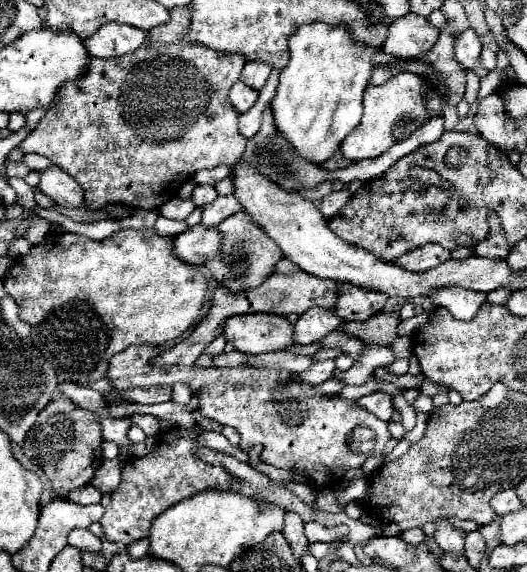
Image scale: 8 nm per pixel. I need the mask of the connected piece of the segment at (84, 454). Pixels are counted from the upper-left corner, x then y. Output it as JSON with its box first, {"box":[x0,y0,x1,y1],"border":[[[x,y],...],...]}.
{"box":[23,395,103,497],"border":[[[61,395],[39,413],[35,425],[27,433],[23,453],[37,461],[37,465],[45,471],[57,495],[65,497],[71,489],[83,487],[91,481],[93,473],[103,463],[101,443],[103,435],[99,417],[87,409],[77,407],[71,399]]]}

